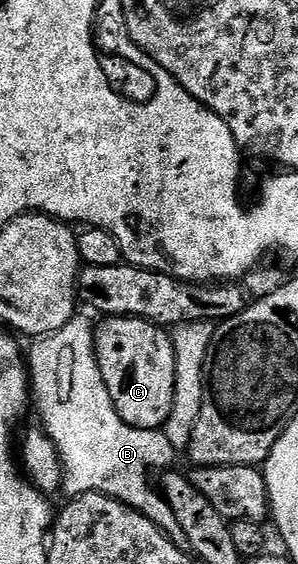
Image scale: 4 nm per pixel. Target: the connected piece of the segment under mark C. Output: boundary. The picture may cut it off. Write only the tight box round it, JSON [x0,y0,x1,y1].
[95,317,174,430]

